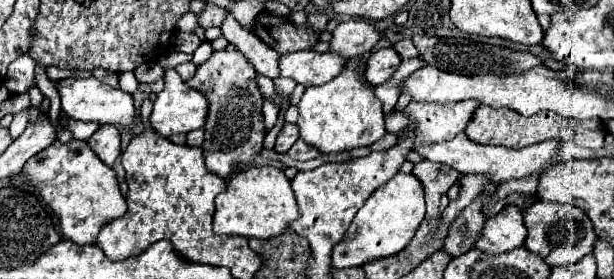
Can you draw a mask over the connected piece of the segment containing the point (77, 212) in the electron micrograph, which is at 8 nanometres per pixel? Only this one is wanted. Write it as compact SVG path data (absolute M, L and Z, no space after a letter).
M54 141L52 145L36 153L22 169L22 173L26 183L36 187L48 207L56 213L62 237L78 245L94 243L100 227L106 221L112 221L126 213L126 199L118 189L114 169L104 165L86 141Z

